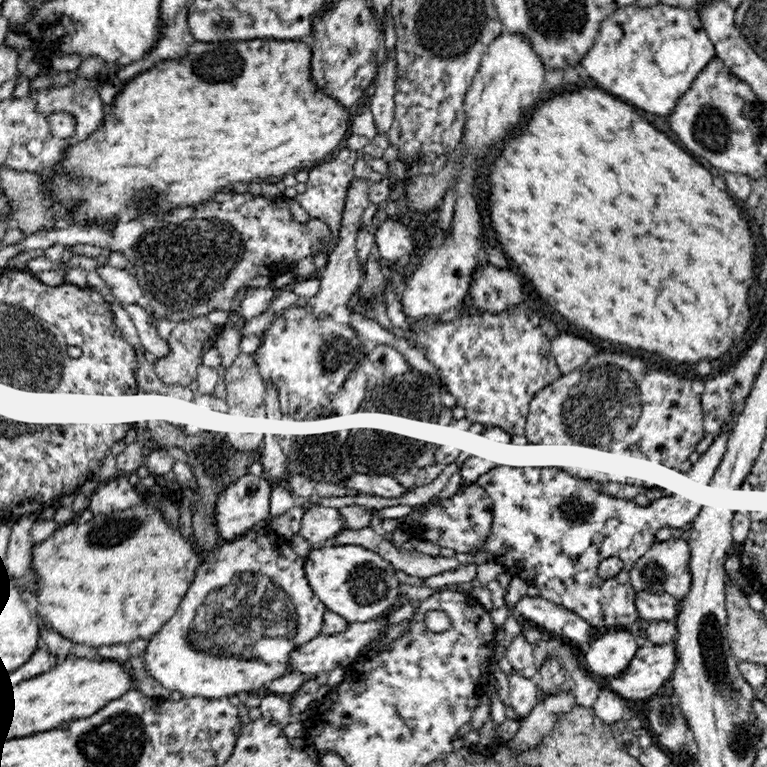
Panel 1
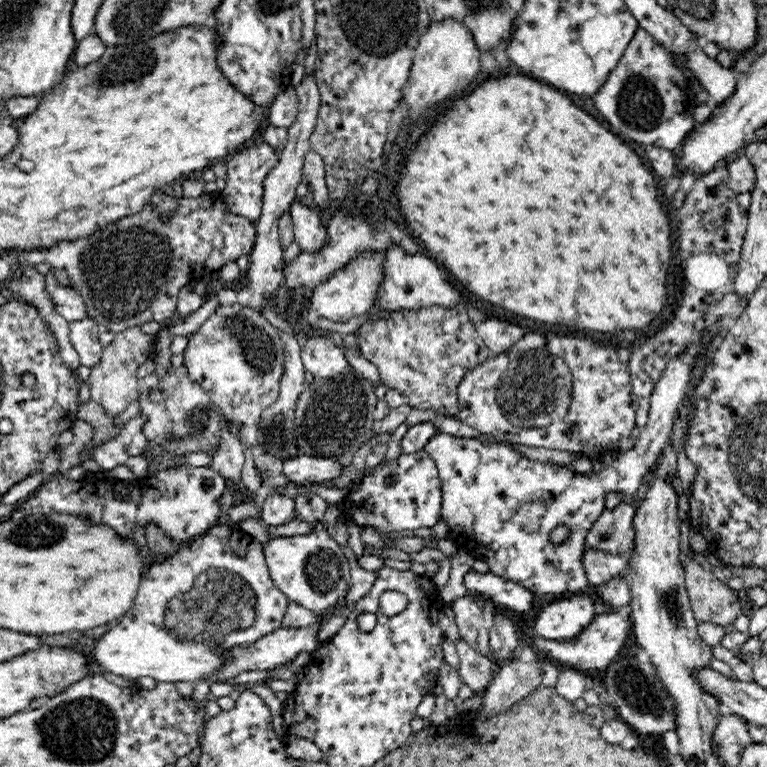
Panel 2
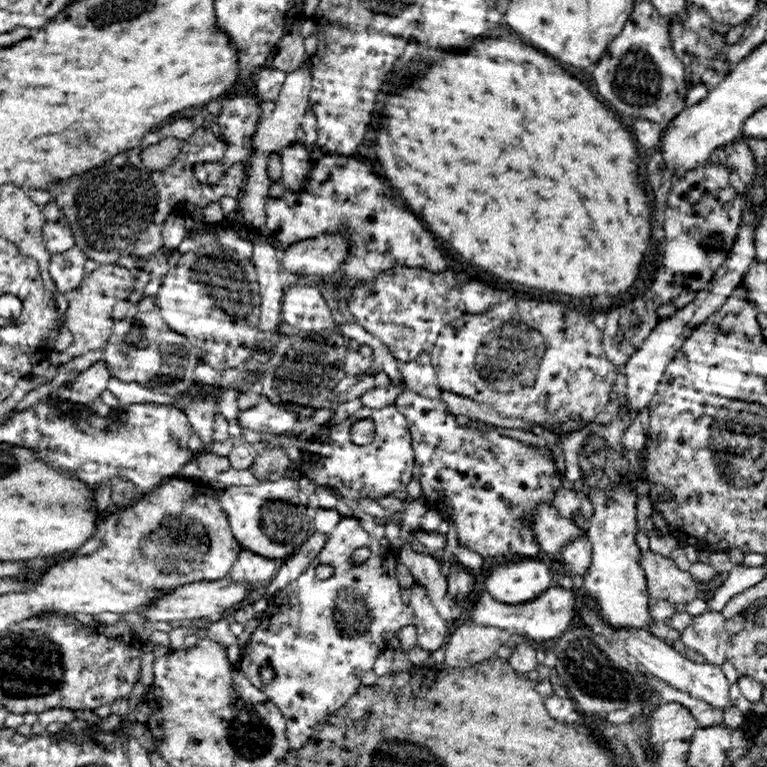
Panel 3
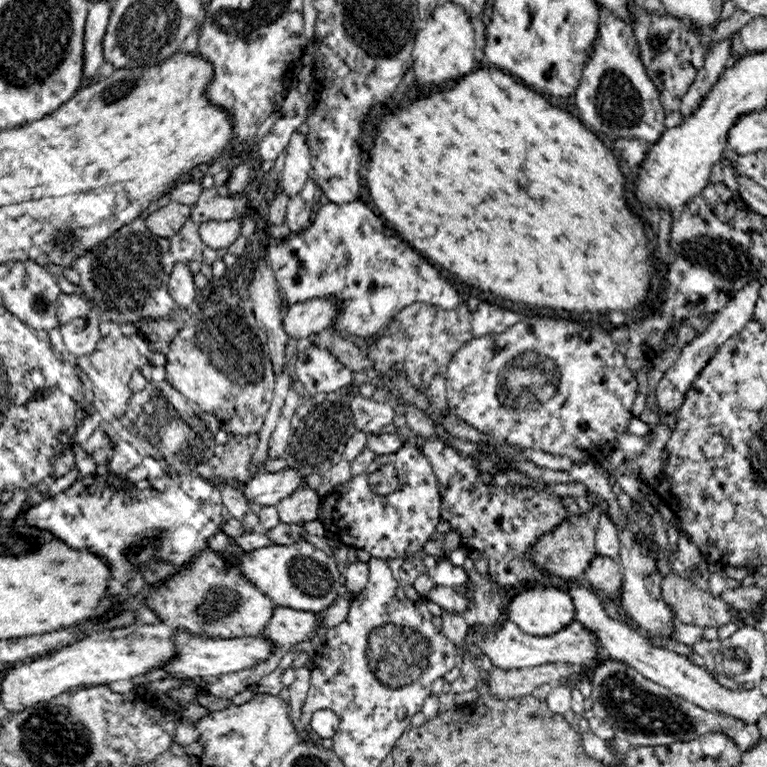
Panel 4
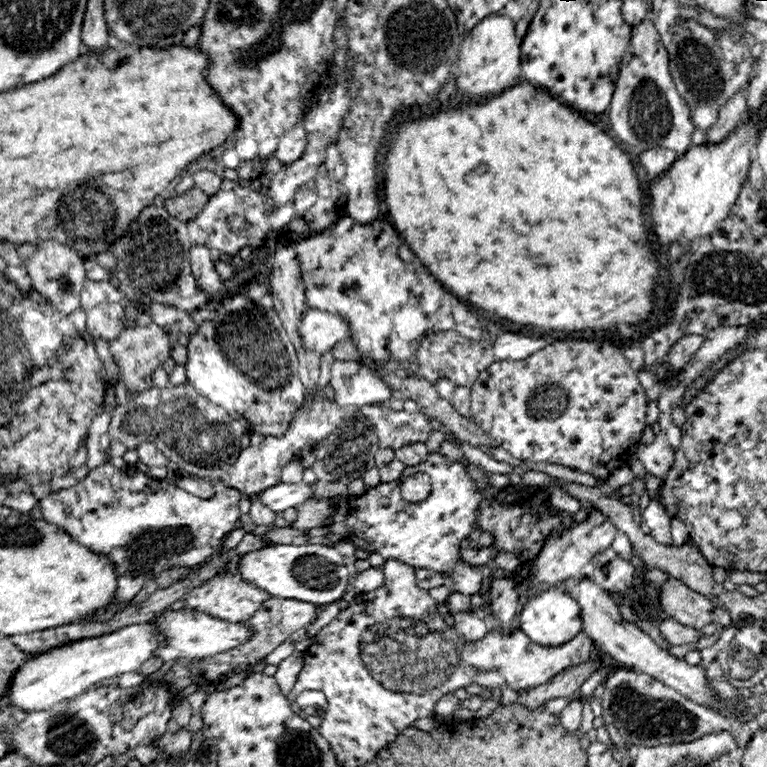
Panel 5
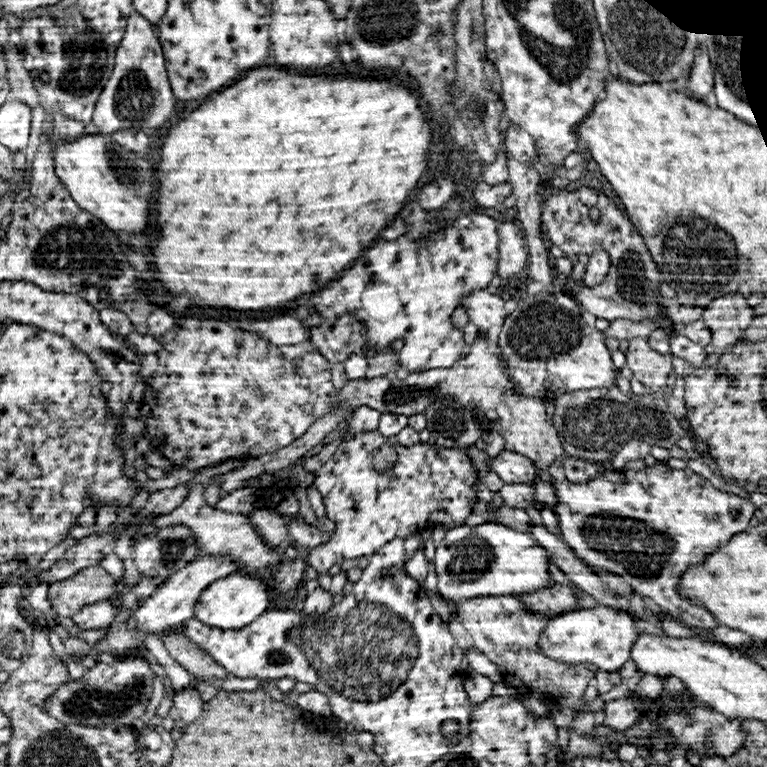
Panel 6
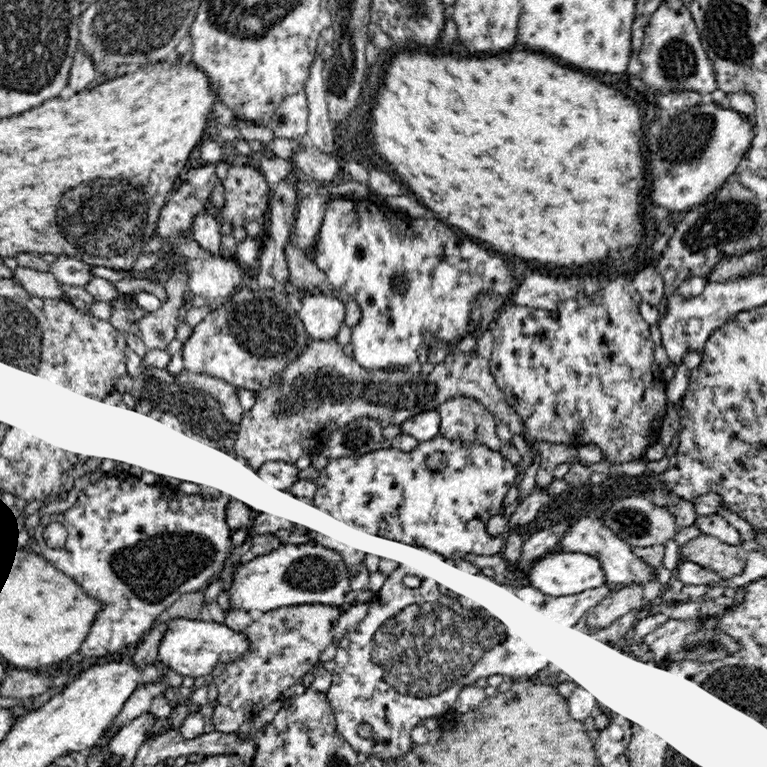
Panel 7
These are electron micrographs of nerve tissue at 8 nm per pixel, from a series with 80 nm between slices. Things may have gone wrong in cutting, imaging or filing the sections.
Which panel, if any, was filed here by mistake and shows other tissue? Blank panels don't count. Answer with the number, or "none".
none

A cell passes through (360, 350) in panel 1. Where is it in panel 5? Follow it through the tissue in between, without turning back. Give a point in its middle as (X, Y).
(250, 365)

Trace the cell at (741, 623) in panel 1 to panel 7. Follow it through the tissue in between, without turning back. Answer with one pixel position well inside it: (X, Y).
(726, 560)

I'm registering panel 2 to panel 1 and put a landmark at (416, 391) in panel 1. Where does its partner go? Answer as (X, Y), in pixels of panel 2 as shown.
(354, 384)

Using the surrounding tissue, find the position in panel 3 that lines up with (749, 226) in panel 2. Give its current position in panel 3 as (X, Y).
(740, 212)

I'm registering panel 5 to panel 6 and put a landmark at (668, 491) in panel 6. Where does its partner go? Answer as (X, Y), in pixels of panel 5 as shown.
(120, 492)

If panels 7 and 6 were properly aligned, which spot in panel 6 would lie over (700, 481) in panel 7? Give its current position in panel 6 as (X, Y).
(104, 501)

